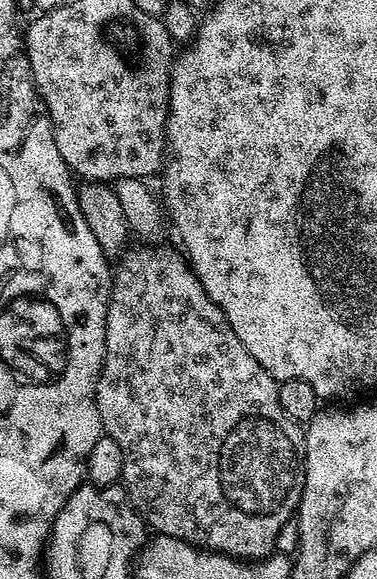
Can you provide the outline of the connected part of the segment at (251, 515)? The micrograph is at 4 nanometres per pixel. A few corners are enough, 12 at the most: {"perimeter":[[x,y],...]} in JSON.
{"perimeter":[[175,249],[111,276],[97,383],[154,533],[266,559],[305,433]]}

